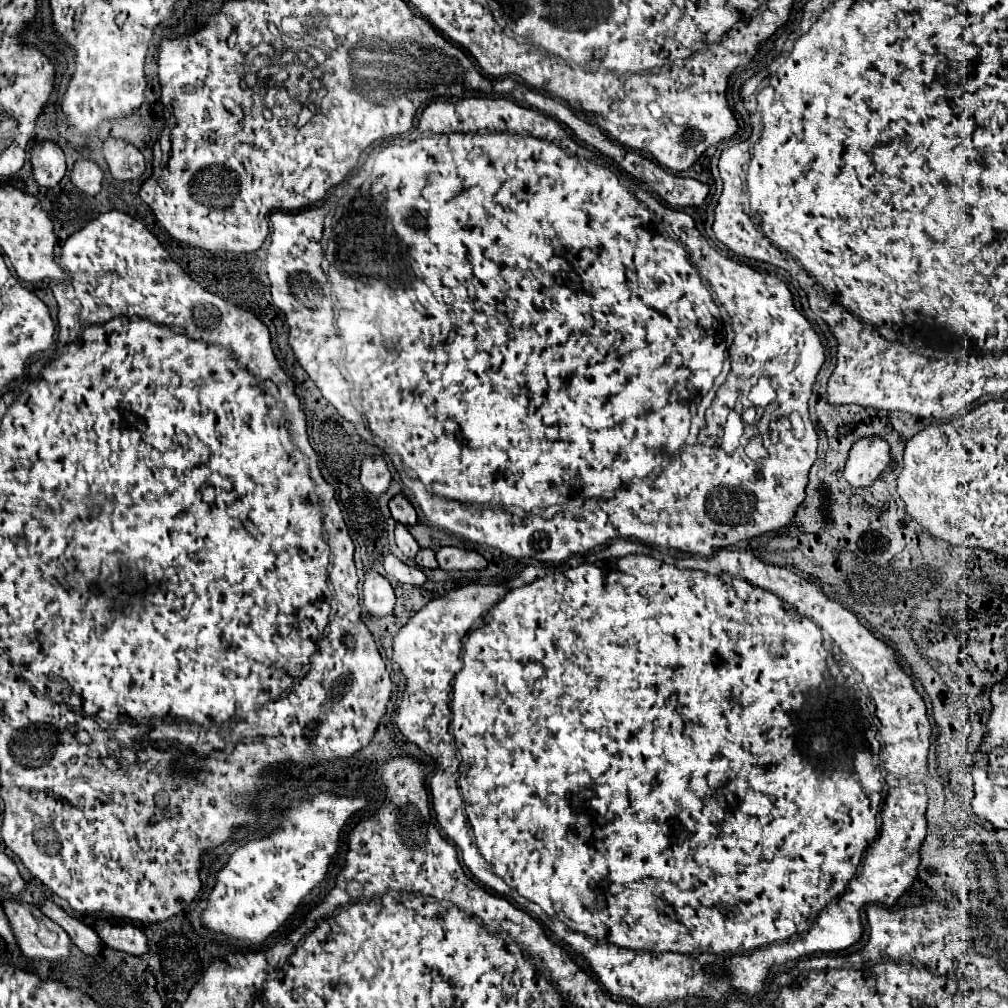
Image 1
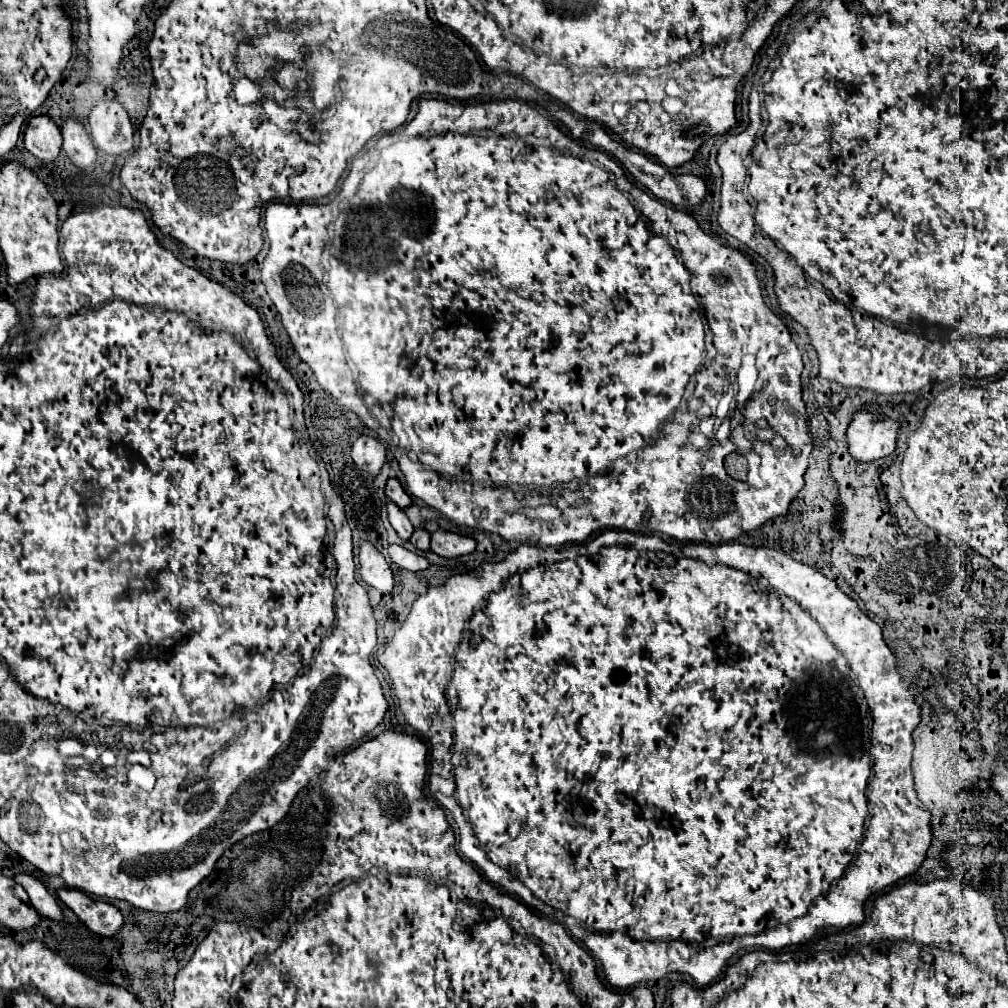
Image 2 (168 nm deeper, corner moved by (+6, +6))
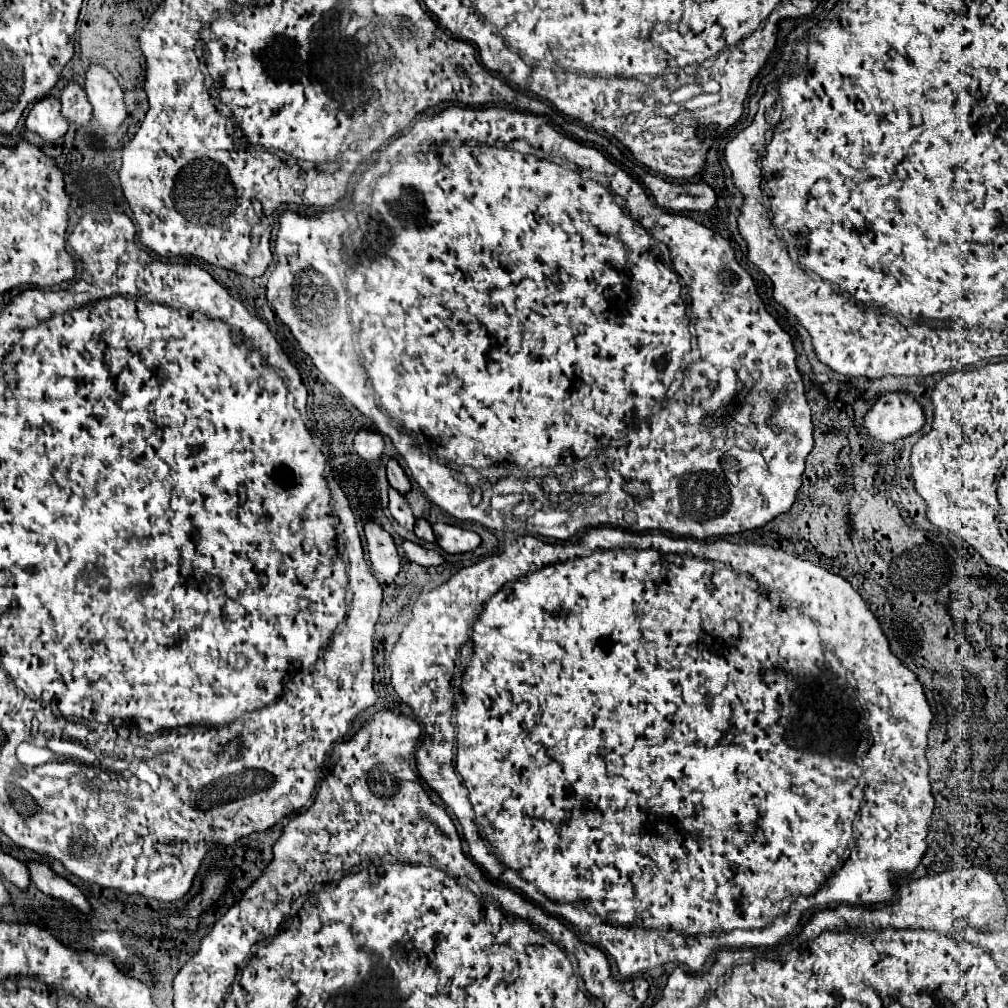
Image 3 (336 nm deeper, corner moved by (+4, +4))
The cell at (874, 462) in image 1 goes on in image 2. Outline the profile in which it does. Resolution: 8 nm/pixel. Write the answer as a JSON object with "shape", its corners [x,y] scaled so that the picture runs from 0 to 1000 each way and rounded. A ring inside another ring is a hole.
{"shape":[[[849,409],[841,423],[841,444],[849,456],[863,458],[877,454],[889,444],[893,419],[885,415],[871,415],[865,409]]]}

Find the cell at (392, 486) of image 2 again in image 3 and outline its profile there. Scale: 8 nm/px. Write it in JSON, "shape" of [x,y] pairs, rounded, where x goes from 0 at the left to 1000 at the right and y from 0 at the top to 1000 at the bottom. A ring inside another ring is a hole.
{"shape":[[[387,456],[383,460],[383,466],[385,466],[385,478],[391,486],[395,486],[397,490],[405,490],[409,486],[405,472],[401,470],[401,466],[397,464],[397,460],[393,456]]]}

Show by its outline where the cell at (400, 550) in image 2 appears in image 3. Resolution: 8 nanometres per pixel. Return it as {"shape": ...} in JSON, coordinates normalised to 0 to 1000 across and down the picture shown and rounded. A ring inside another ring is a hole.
{"shape":[[[405,536],[399,538],[399,546],[401,546],[405,556],[409,556],[409,558],[413,558],[417,562],[435,562],[435,560],[440,558],[435,548],[423,546],[417,540],[411,540],[411,538],[405,538]]]}

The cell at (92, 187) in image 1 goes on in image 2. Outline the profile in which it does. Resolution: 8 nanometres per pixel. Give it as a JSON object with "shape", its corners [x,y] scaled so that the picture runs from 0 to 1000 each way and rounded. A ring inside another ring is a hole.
{"shape":[[[63,115],[62,123],[62,135],[63,135],[63,149],[71,163],[77,167],[85,167],[95,159],[93,143],[83,127],[83,123],[75,115]]]}

